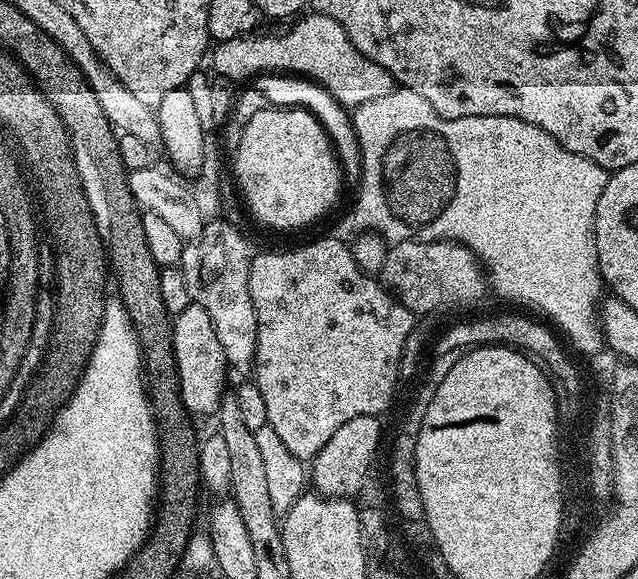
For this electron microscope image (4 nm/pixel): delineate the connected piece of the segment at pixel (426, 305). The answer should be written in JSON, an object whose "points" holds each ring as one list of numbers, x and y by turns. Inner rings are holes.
{"points":[[403,241,391,244,378,279,396,300,417,316,444,307,470,305,488,289,486,273,479,258,464,245,452,241]]}

